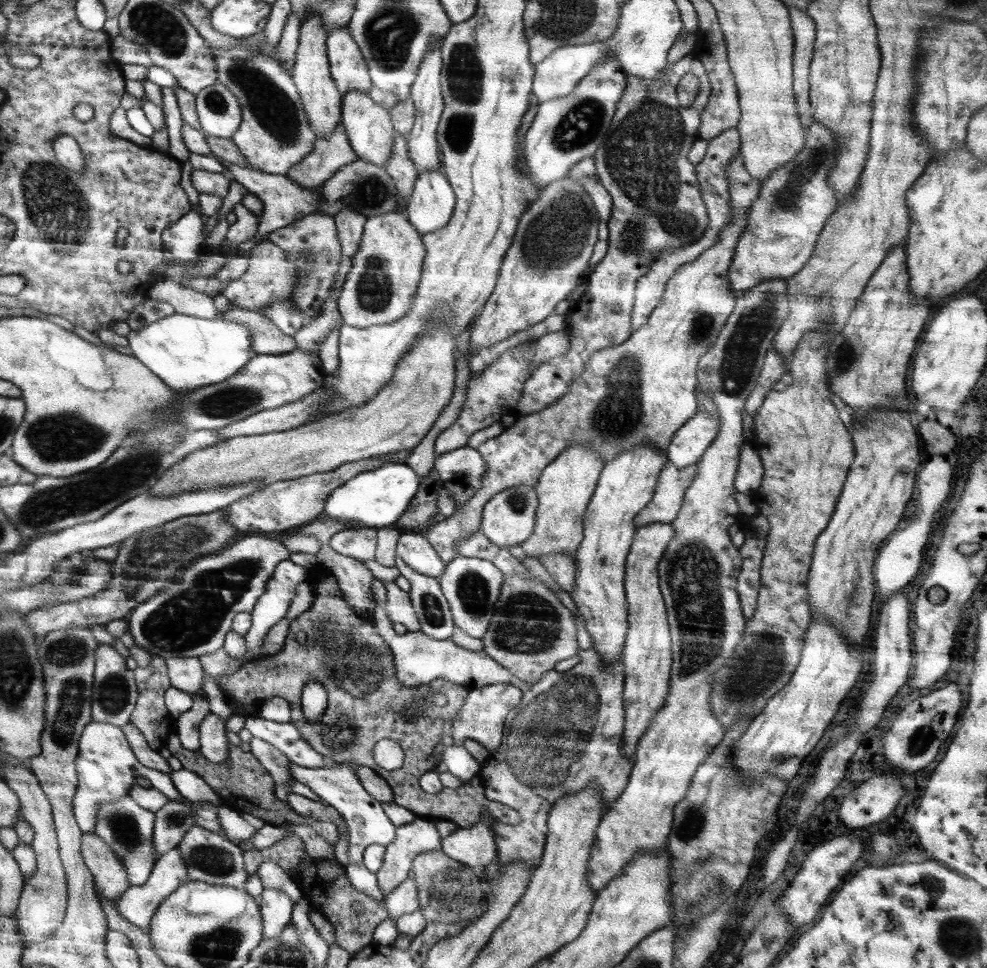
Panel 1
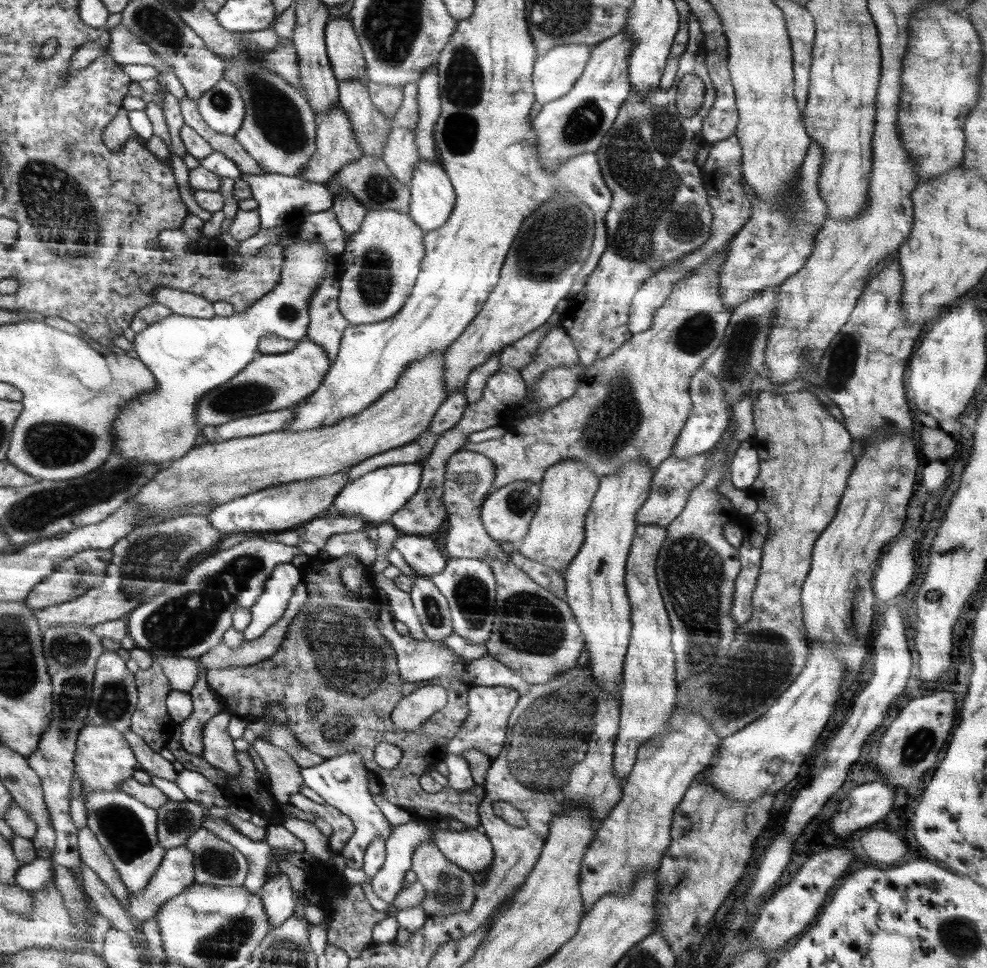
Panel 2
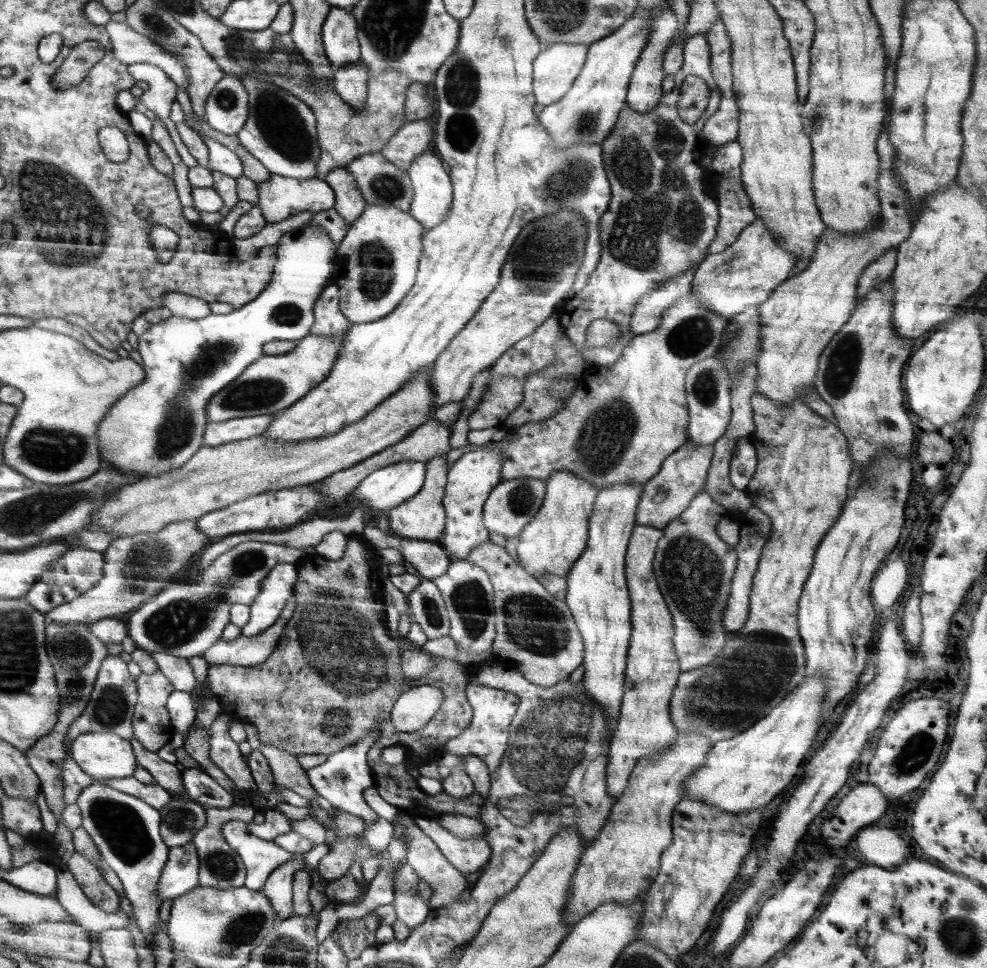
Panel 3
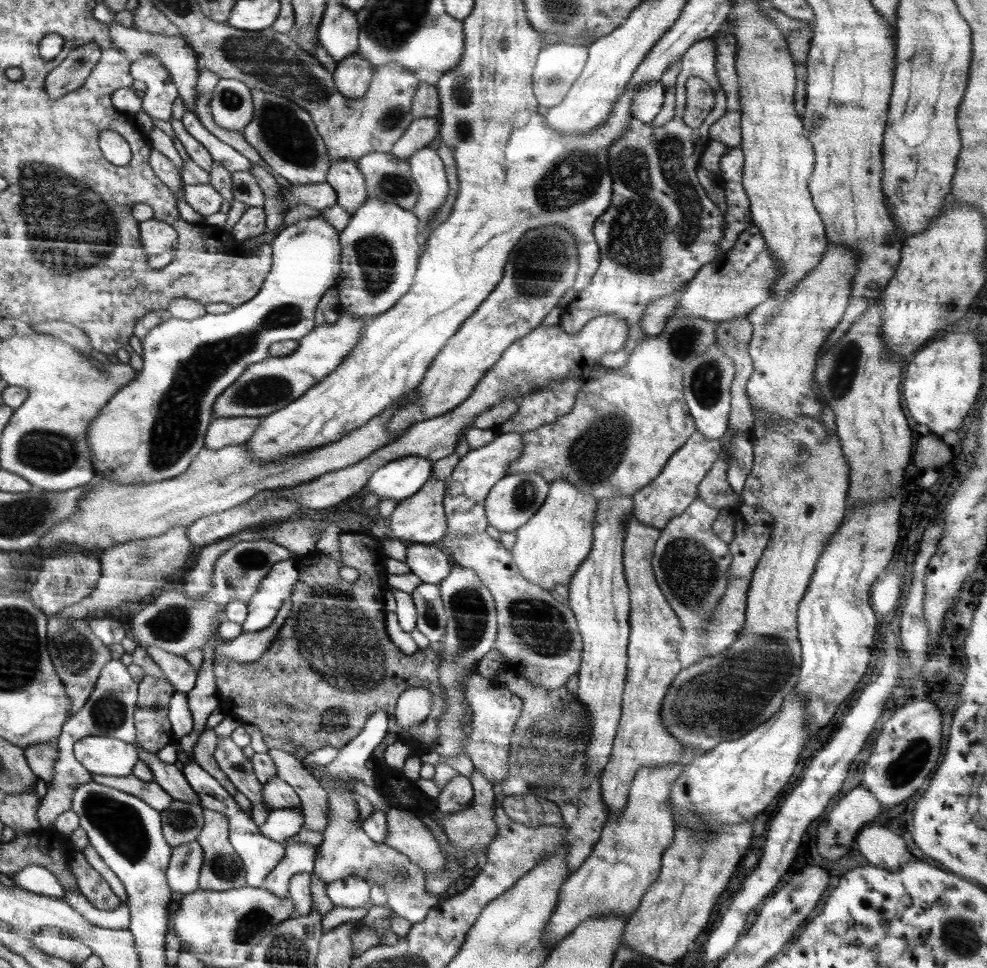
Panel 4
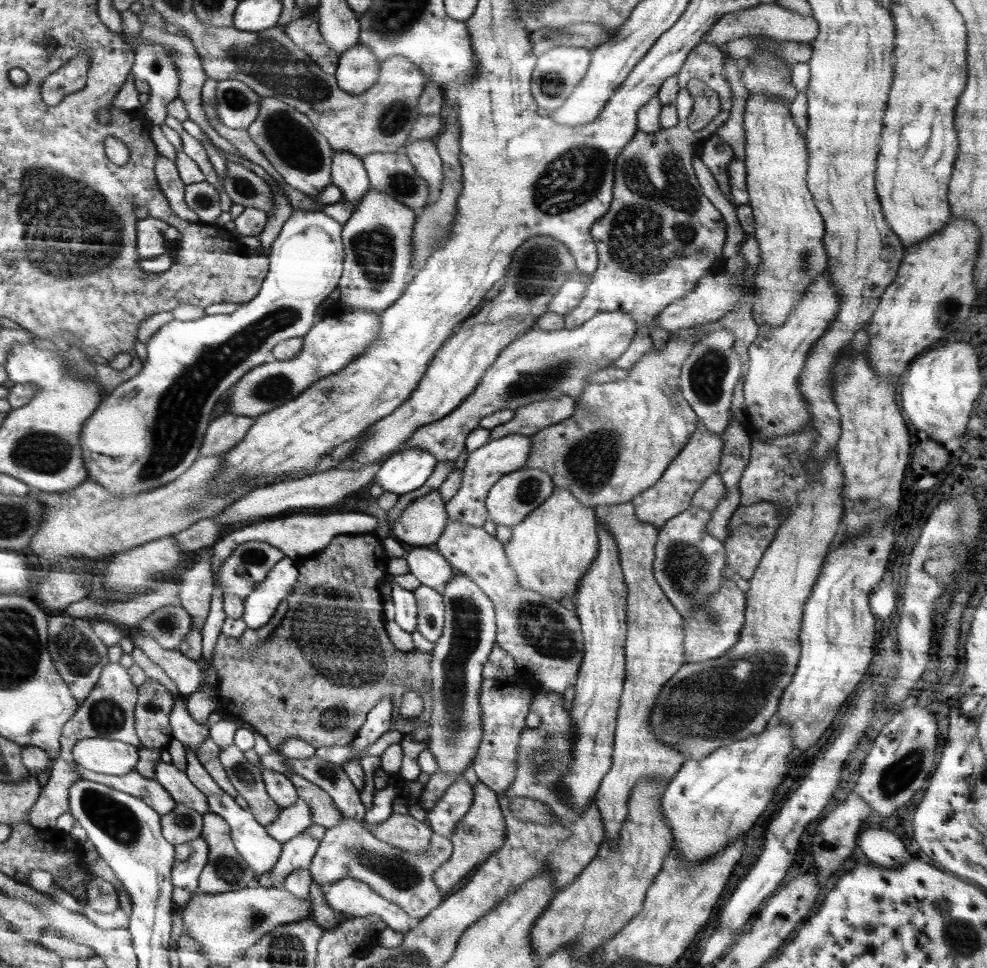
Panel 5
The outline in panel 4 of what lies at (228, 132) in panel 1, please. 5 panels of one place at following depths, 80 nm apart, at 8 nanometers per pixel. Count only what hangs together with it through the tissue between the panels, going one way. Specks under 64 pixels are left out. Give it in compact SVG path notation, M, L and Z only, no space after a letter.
M221 78L213 90L210 104L213 119L222 128L242 131L252 120L251 88L236 78Z

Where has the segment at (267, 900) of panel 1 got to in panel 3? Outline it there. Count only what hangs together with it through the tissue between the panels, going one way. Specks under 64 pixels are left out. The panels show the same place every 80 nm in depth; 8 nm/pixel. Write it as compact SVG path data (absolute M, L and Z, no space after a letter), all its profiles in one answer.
M294 853L290 861L272 871L260 889L269 898L278 921L293 915L293 878L297 870L304 871L305 868L303 853Z

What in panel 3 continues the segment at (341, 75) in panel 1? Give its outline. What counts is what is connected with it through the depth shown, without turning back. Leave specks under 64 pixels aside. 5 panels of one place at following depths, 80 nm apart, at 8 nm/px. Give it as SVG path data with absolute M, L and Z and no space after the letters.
M332 6L322 27L325 55L338 70L344 65L361 62L357 22L350 10Z

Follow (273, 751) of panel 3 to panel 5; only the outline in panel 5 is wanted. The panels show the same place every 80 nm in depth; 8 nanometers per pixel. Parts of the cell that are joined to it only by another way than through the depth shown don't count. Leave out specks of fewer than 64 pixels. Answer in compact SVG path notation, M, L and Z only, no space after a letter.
M292 771L286 773L286 778L296 787L298 796L303 798L311 808L313 824L318 823L320 826L330 828L343 821L341 812L326 791Z

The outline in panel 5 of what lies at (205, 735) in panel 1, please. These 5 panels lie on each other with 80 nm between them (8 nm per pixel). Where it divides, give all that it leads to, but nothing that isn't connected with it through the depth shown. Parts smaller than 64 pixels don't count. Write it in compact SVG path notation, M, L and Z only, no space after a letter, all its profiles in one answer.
M234 744L221 749L219 762L237 793L248 802L254 818L265 827L274 822L282 807L266 792L261 771Z

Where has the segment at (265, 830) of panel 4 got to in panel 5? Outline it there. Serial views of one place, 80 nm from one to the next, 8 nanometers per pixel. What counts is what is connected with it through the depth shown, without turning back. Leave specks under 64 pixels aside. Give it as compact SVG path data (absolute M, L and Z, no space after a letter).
M298 800L287 807L282 807L278 818L266 826L268 834L283 843L306 830L312 822L313 812L308 803Z

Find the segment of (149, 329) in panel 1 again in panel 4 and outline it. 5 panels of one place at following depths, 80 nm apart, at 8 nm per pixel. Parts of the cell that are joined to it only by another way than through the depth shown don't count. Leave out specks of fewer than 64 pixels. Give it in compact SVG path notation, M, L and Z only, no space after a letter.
M319 215L314 216L314 218L306 218L306 220L298 220L298 222L290 224L290 226L286 226L271 241L270 245L272 251L271 269L266 275L262 288L260 288L260 291L252 300L244 302L243 305L232 307L231 311L226 314L213 315L207 312L204 316L194 320L182 320L181 318L171 316L168 320L156 326L156 328L152 328L141 340L143 368L138 372L138 376L136 376L134 381L120 389L120 394L116 394L116 398L112 398L112 402L107 402L108 406L104 406L104 414L100 414L100 418L96 418L96 422L92 422L92 426L88 429L87 442L92 442L91 461L96 462L95 474L101 474L107 480L118 484L150 484L151 482L160 482L161 480L167 480L167 478L174 478L184 473L206 445L207 430L210 428L212 420L214 420L213 406L215 406L215 401L220 397L220 394L223 394L248 366L270 358L269 346L271 344L299 340L315 327L317 304L324 297L324 294L328 293L328 290L335 287L341 269L339 234Z

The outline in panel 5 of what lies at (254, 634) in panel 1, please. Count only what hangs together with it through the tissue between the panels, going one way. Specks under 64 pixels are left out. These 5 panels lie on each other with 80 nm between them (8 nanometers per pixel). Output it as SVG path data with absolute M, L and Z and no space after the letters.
M284 557L277 562L266 578L256 585L256 588L243 599L244 612L242 619L246 628L260 628L274 616L280 601L292 591L299 577L297 559Z

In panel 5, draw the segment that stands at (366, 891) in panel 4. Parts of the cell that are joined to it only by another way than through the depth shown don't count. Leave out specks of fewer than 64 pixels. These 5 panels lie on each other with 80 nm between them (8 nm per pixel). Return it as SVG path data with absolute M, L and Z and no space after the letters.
M346 877L325 887L325 901L328 907L348 917L378 915L388 928L407 933L413 925L408 914L397 904L380 896L361 880Z

